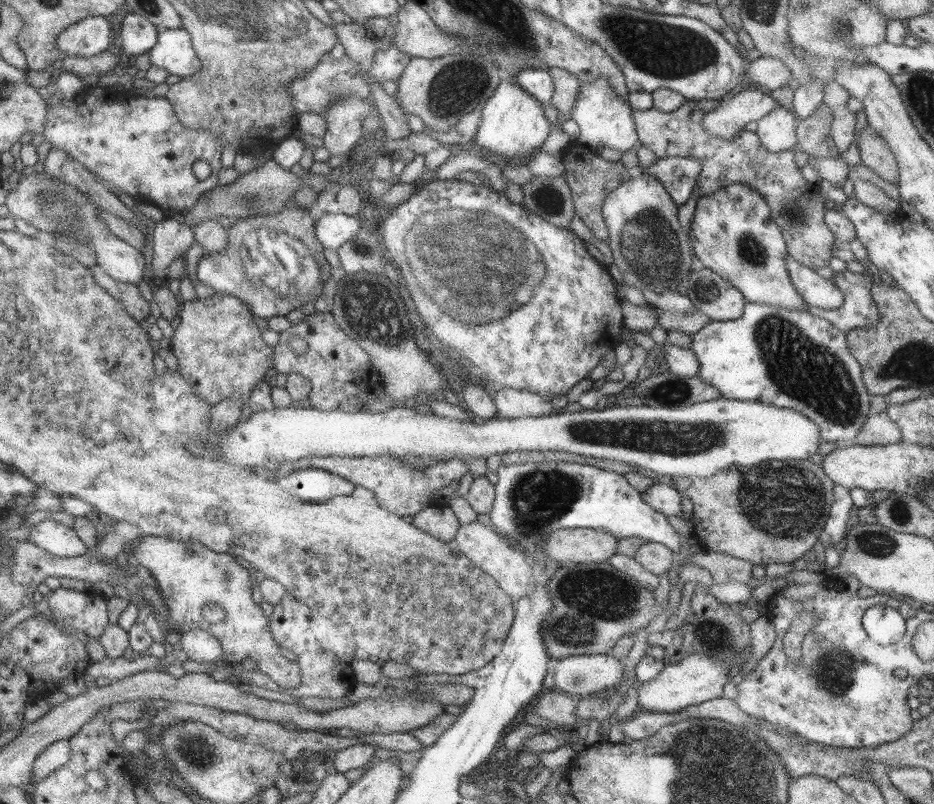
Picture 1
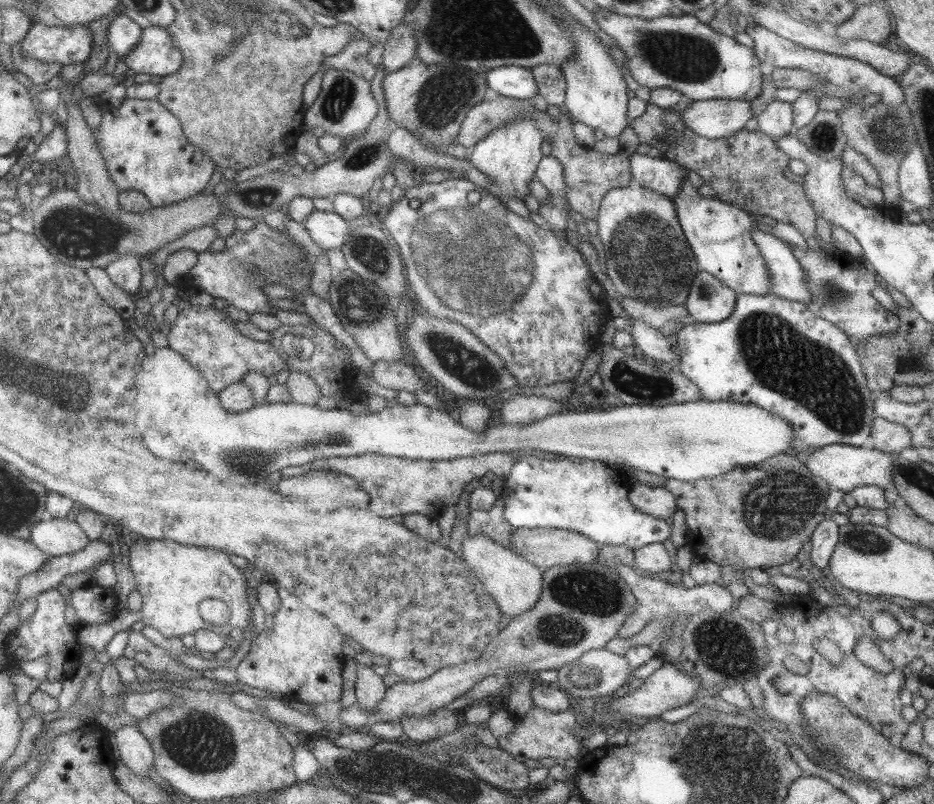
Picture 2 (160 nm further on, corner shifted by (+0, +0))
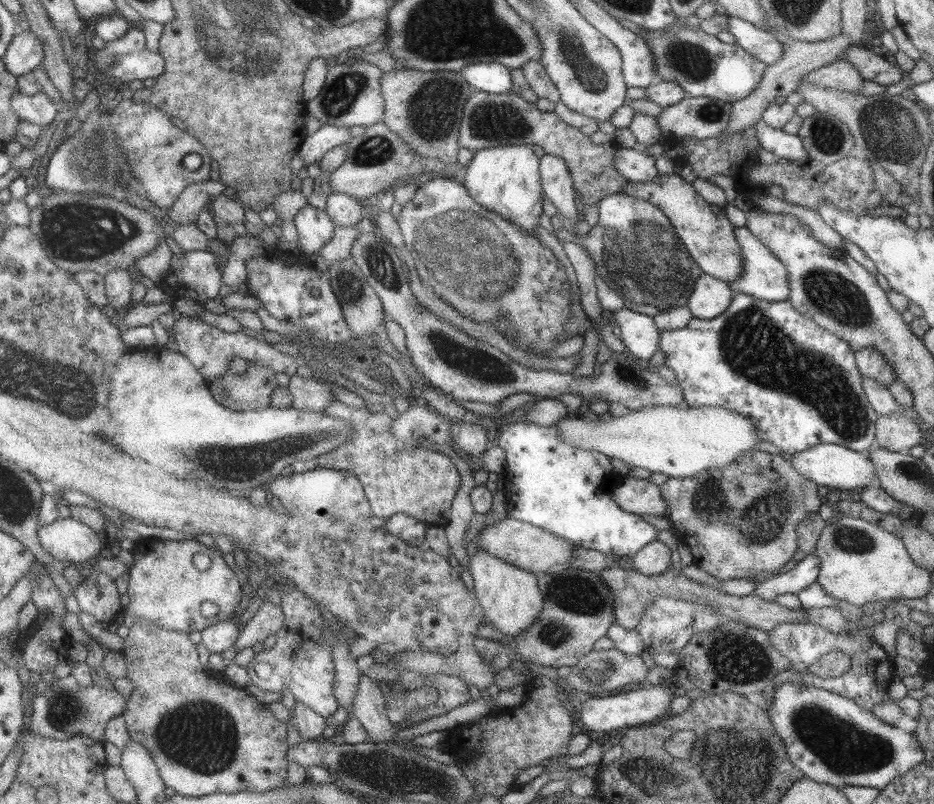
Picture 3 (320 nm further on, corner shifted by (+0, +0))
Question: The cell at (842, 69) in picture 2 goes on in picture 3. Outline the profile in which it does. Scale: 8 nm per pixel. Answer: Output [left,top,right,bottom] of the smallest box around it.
[726,17,782,65]

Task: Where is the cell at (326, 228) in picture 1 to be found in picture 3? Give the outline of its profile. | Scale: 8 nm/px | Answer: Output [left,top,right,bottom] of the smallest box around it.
[293,204,336,254]

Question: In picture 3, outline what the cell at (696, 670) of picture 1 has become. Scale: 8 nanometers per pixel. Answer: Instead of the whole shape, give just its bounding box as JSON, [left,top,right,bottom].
[579,680,674,736]

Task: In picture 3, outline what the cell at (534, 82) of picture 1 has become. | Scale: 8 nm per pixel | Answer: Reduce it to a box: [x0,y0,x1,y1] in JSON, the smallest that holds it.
[461,63,512,94]

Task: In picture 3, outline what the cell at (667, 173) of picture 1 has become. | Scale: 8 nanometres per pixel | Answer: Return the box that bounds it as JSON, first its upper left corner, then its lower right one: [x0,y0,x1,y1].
[613,146,655,182]

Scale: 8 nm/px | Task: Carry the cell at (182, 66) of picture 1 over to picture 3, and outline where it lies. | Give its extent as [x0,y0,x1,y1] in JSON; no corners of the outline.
[90,25,163,82]

